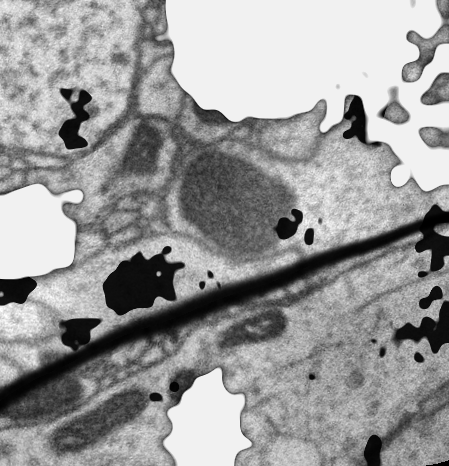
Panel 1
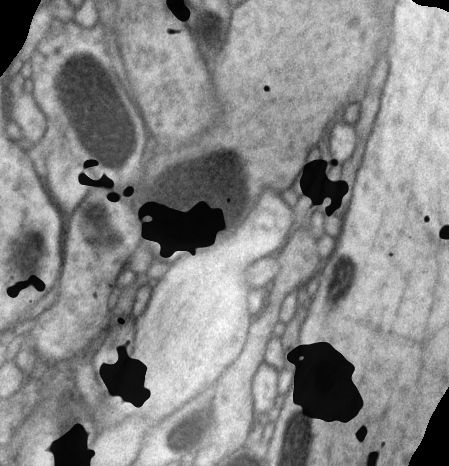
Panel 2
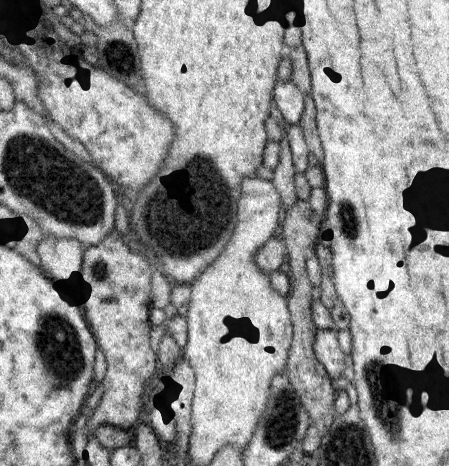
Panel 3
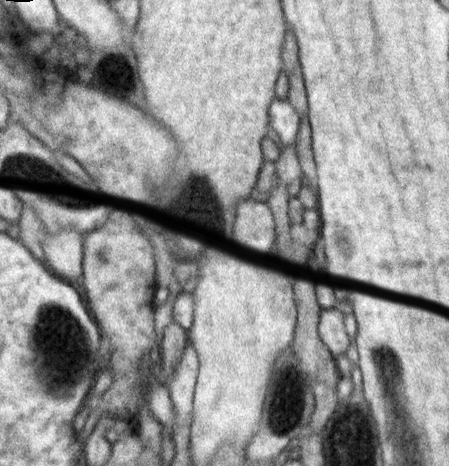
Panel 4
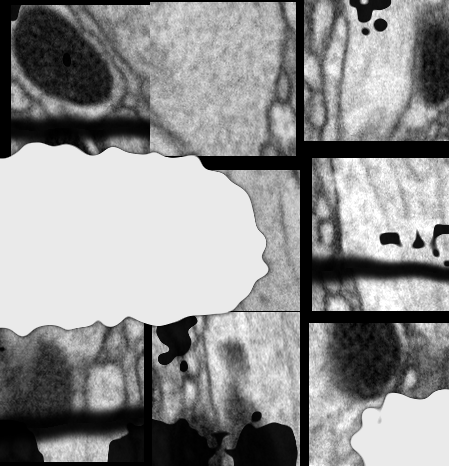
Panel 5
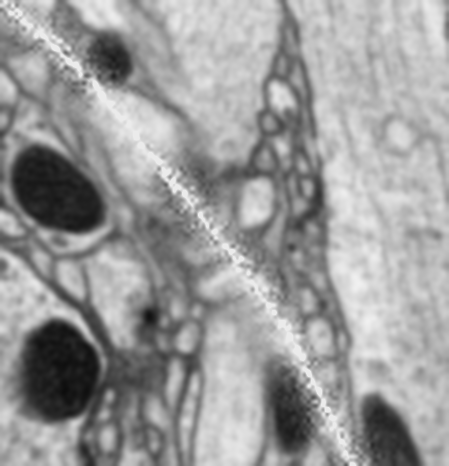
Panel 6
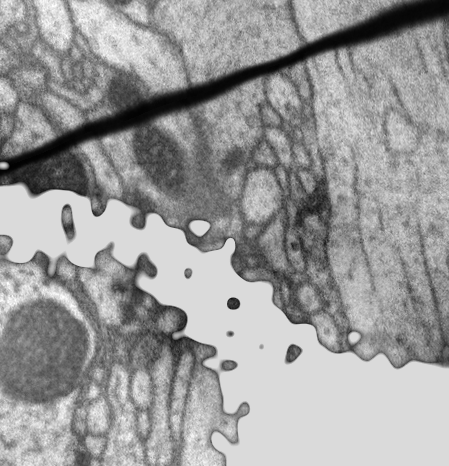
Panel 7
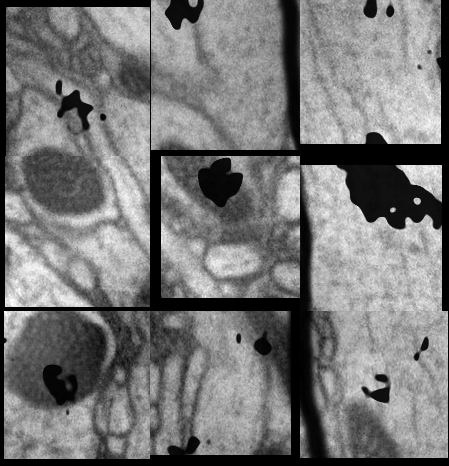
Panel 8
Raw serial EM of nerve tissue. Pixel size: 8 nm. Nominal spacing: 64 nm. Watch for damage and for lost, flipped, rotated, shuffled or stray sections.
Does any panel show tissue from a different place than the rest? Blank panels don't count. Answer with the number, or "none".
none

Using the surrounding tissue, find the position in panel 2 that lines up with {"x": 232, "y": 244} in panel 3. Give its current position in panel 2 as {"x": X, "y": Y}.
{"x": 226, "y": 246}

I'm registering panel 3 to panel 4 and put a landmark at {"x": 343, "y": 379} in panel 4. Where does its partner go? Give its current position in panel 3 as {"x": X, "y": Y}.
{"x": 338, "y": 398}

